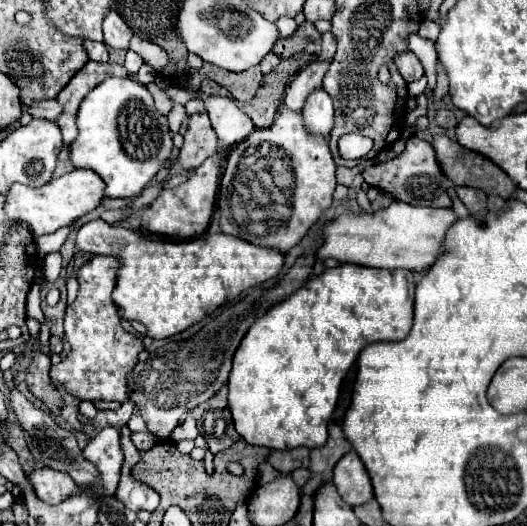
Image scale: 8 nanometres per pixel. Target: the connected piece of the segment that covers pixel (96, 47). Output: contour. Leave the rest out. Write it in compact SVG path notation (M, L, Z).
M86 40L84 42L84 48L86 48L90 60L94 60L94 62L108 62L108 48L104 46L104 42Z

